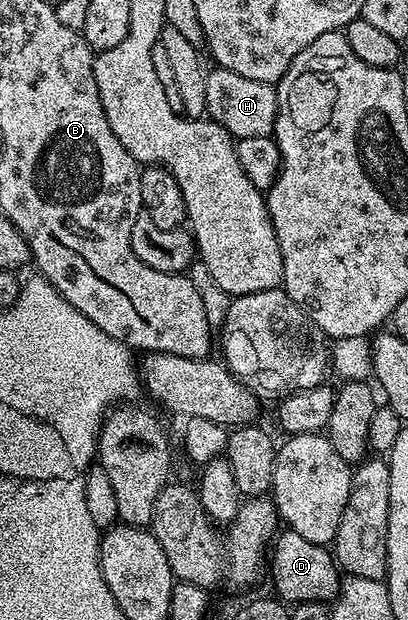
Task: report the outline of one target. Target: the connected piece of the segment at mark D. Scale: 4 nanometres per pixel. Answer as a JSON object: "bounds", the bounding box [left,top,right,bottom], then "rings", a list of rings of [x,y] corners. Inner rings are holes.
{"bounds":[271,528,343,604],"rings":[[[285,528],[276,535],[271,546],[271,574],[276,597],[286,604],[299,602],[332,603],[340,595],[343,574],[334,551],[329,546],[311,544],[299,532]]]}

